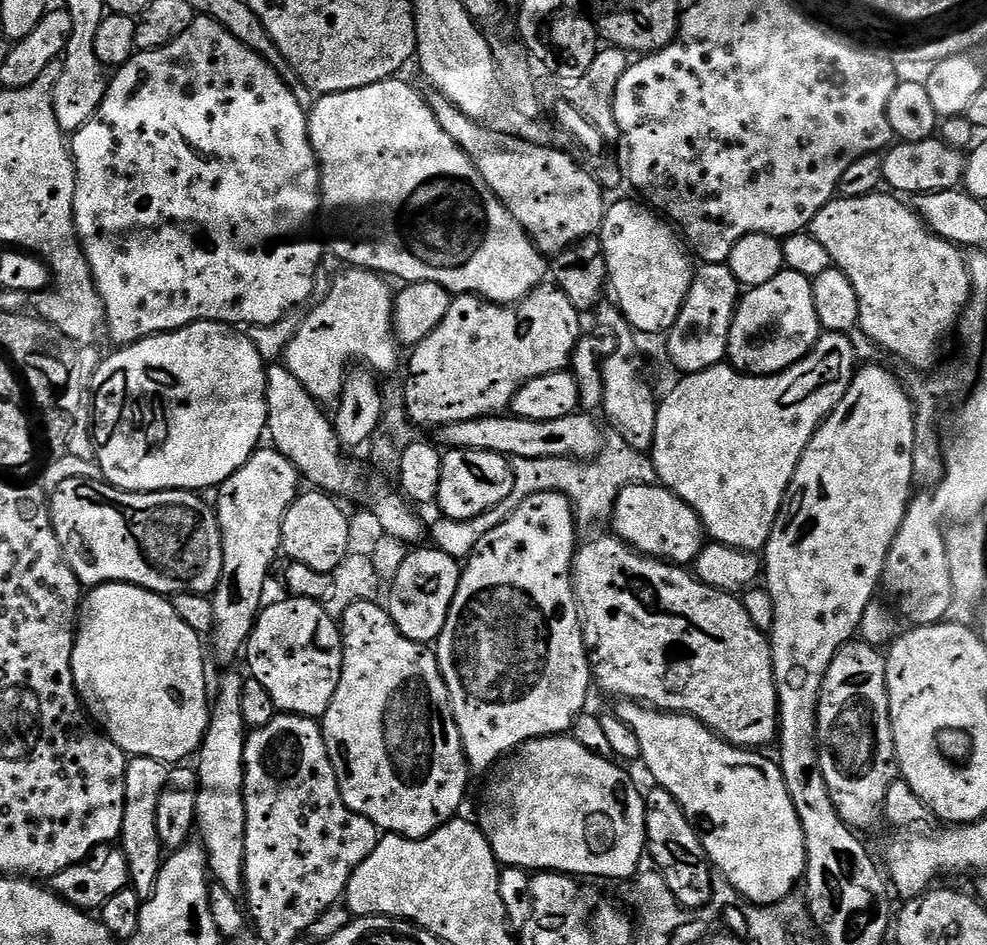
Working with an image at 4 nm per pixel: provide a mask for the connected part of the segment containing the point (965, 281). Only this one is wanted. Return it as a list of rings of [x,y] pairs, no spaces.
[[[878,191],[866,198],[833,198],[829,200],[826,206],[822,206],[822,210],[818,210],[818,214],[812,219],[810,231],[814,238],[818,238],[818,242],[822,242],[822,247],[825,248],[826,254],[830,254],[835,268],[842,274],[846,274],[846,278],[850,278],[850,282],[854,286],[854,294],[858,294],[858,302],[860,303],[859,331],[864,331],[878,347],[885,348],[890,355],[897,356],[900,360],[905,360],[910,367],[928,368],[936,360],[936,347],[939,346],[940,339],[951,328],[953,331],[954,325],[958,318],[963,316],[964,308],[968,304],[968,297],[971,294],[971,274],[968,270],[968,261],[965,253],[957,245],[952,244],[949,240],[942,239],[940,236],[935,236],[930,231],[928,225],[920,219],[920,214],[915,207],[908,205],[907,208],[900,201],[903,199],[897,198],[895,195],[884,195],[883,191]]]

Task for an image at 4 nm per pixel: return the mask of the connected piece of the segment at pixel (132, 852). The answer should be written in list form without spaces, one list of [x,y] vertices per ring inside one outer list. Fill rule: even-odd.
[[[133,756],[126,766],[126,798],[124,799],[124,817],[118,847],[124,852],[128,863],[130,886],[141,901],[148,900],[156,889],[160,867],[164,865],[166,849],[160,845],[158,826],[154,826],[154,814],[158,810],[158,798],[168,784],[169,769],[161,760]]]

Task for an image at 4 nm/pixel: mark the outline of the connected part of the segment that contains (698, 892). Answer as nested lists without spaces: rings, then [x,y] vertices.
[[[652,786],[644,797],[645,834],[647,836],[647,855],[654,863],[655,871],[666,882],[672,896],[684,908],[707,908],[714,899],[712,876],[714,869],[706,850],[696,833],[696,827],[686,818],[682,806],[666,789]]]

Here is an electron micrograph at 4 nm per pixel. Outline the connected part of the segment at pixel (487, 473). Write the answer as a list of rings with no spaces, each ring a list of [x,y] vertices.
[[[448,450],[442,455],[442,482],[438,482],[436,504],[449,520],[469,520],[494,510],[502,498],[514,490],[514,474],[509,457],[493,452]]]

